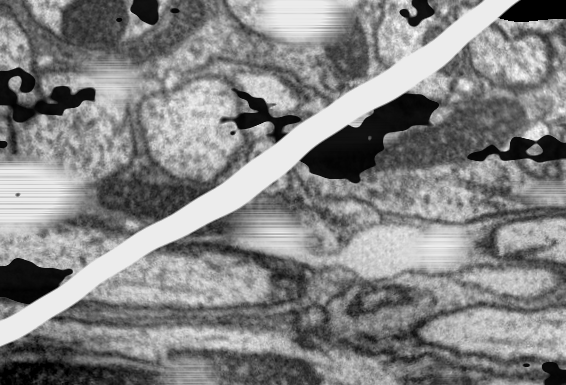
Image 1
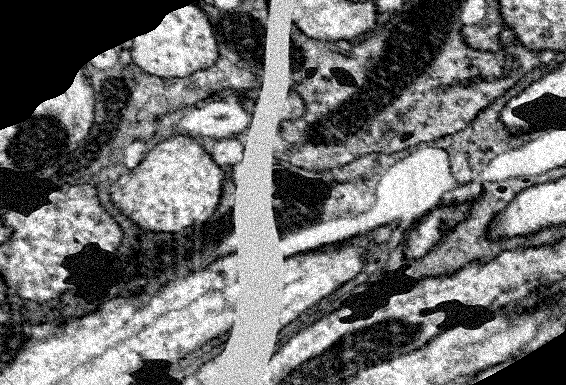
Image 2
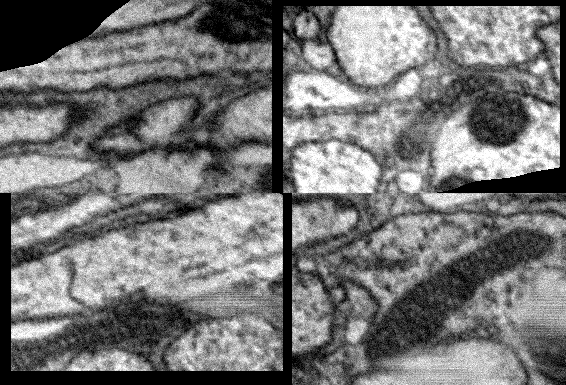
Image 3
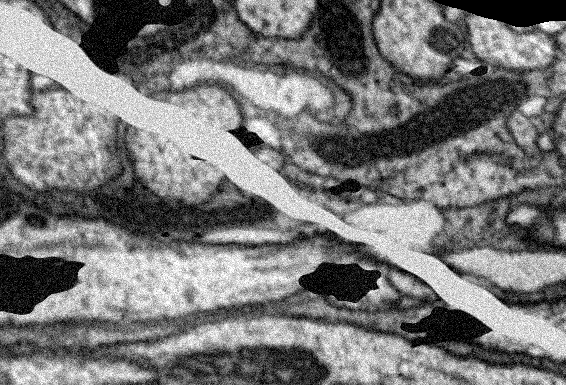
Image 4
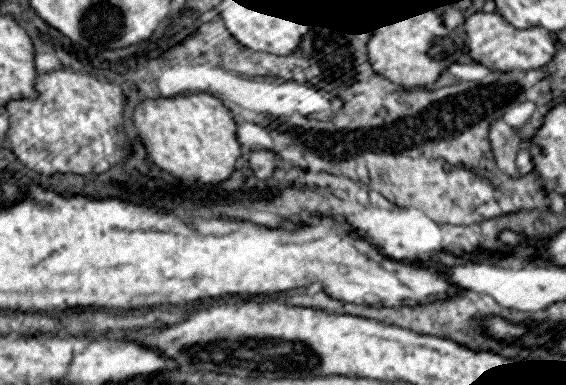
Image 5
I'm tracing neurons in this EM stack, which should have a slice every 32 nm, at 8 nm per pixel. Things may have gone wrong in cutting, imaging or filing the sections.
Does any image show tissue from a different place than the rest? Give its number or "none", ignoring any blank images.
none

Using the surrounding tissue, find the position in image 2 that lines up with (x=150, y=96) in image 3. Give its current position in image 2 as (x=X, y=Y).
(x=442, y=256)

